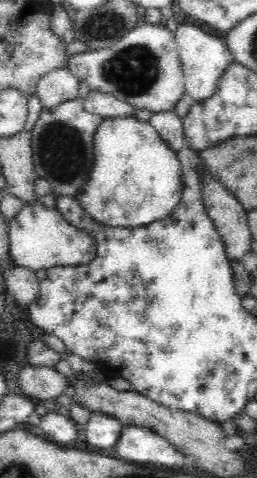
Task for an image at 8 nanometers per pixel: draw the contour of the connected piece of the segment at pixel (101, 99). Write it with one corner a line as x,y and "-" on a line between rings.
90,90
83,99
83,106
88,113
98,115
102,119
118,117
135,117
136,108
126,101
120,101
110,94

